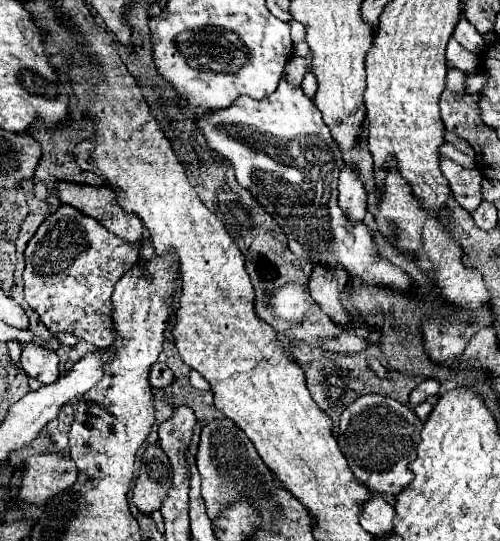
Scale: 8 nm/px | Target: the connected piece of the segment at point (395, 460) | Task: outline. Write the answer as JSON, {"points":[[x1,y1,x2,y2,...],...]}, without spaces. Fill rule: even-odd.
{"points":[[364,394,342,412,338,446,358,482,368,486,372,492,398,496,414,478,408,470,408,462,416,458,420,432,422,422,408,406,378,394]]}

